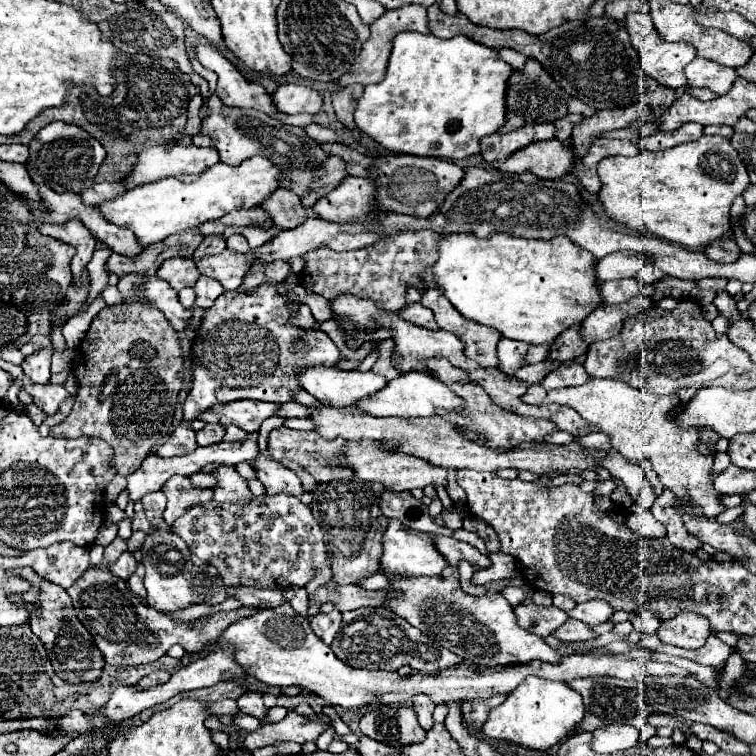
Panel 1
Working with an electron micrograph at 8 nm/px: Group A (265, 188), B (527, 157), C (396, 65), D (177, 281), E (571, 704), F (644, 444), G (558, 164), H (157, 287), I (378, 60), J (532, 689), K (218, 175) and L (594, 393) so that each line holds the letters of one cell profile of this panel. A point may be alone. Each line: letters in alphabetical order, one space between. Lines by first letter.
A K
B G
C
D
E J
F L
H
I

